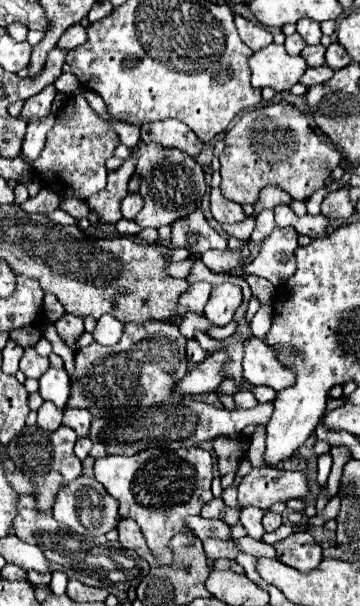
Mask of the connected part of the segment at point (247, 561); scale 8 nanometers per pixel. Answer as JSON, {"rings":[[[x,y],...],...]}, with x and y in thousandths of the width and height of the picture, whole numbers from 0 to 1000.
{"rings":[[[669,911],[658,921],[653,921],[675,937],[681,937],[681,947],[686,947],[686,954],[697,954],[708,964],[719,964],[725,970],[736,970],[731,964],[731,957],[725,957],[725,950],[714,947],[714,941],[708,941],[708,931],[714,931],[714,921],[708,917],[697,917],[697,914],[681,914],[681,911]]]}

